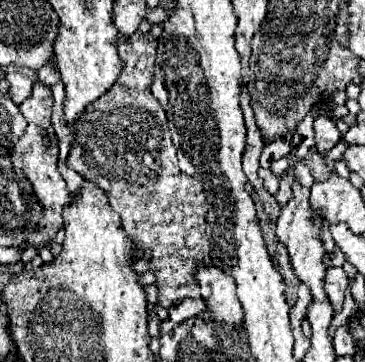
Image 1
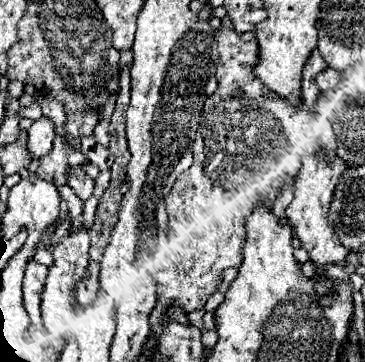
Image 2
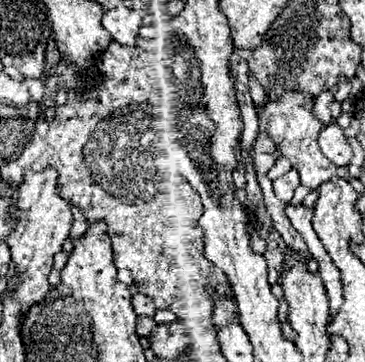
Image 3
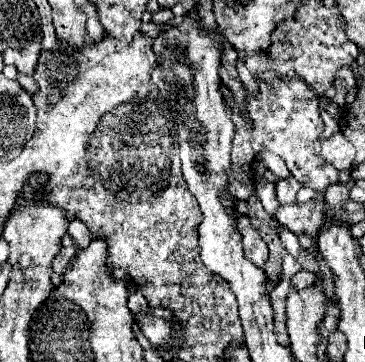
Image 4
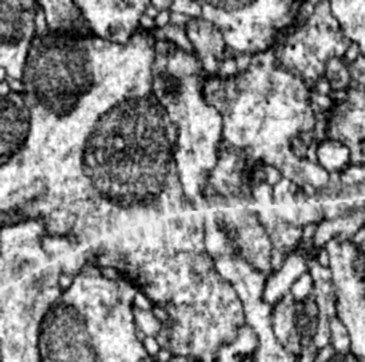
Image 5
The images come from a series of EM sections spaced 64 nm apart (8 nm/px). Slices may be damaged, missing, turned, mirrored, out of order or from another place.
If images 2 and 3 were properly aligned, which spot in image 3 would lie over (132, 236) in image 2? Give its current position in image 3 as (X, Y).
(237, 236)

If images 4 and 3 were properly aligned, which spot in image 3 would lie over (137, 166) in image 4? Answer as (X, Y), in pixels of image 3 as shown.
(137, 170)

